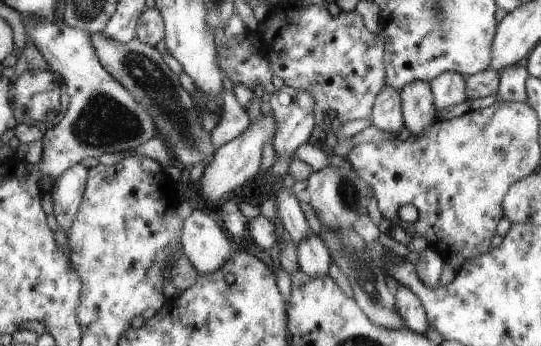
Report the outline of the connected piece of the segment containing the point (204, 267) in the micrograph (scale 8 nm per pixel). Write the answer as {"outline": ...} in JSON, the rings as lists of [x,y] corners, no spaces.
{"outline":[[[201,210],[185,220],[181,241],[182,252],[200,275],[216,272],[236,250],[219,224]]]}

